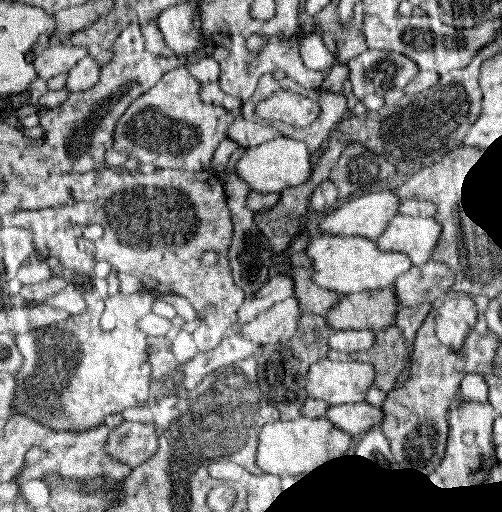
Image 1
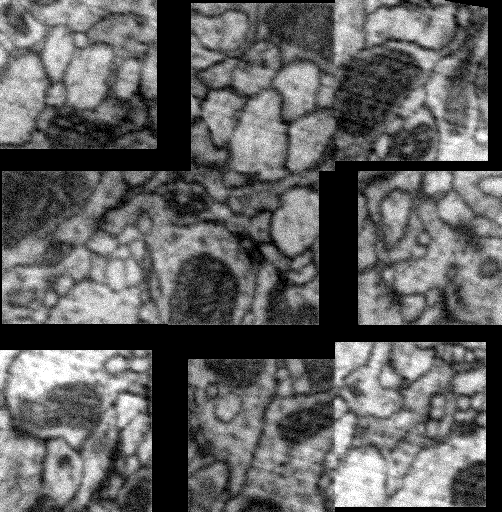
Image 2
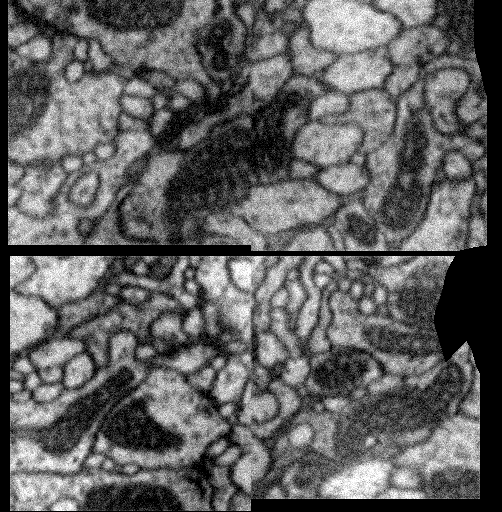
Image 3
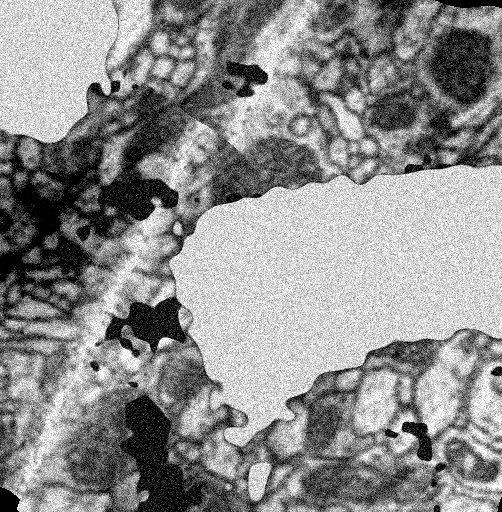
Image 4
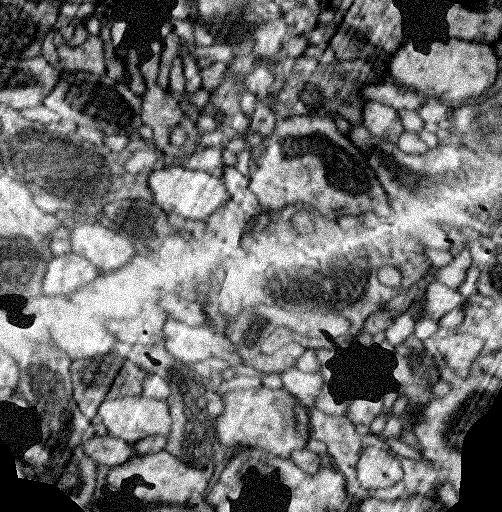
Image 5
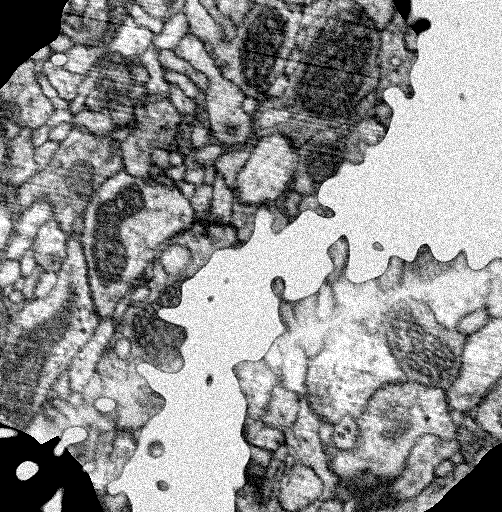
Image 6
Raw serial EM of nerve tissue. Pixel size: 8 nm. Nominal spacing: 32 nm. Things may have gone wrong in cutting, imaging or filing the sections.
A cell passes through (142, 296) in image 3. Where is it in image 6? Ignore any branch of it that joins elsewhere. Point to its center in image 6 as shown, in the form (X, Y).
(44, 154)

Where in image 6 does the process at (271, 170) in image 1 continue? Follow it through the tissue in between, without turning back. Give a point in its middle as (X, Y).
(262, 180)

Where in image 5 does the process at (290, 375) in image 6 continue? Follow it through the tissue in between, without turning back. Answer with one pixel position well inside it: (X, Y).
(305, 388)

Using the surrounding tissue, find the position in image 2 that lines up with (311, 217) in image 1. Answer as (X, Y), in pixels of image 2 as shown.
(255, 177)

